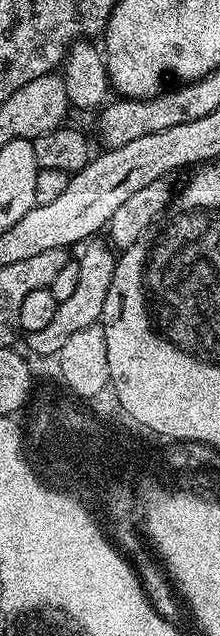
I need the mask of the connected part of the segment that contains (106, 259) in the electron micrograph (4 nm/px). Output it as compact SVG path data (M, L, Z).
M94 236L80 247L81 255L76 255L75 258L79 264L79 284L75 292L70 298L57 304L55 316L51 324L47 324L47 328L28 335L27 341L35 353L60 355L63 344L67 344L68 338L75 336L75 332L80 332L82 328L88 326L98 325L103 312L103 300L107 300L107 292L111 289L111 280L115 276L118 259L118 255L104 241L101 243L101 240L100 237Z

